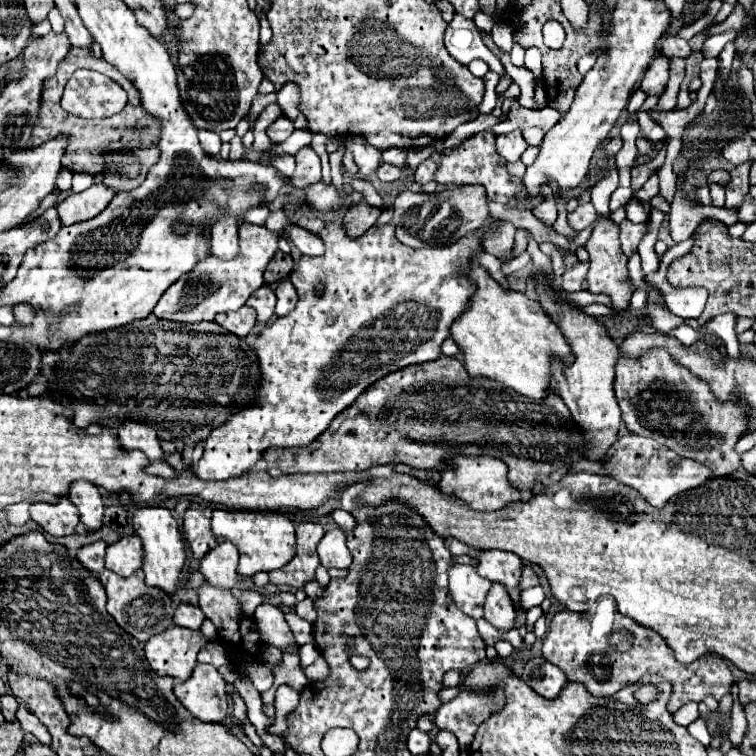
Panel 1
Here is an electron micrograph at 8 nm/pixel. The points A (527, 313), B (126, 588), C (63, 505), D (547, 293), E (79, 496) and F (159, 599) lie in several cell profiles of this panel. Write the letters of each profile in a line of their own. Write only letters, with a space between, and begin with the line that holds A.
A
B F
C
D
E

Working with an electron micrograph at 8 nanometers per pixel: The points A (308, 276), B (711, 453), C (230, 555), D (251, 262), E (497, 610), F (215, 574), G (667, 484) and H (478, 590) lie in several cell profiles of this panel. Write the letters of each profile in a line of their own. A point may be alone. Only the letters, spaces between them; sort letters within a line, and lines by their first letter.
A
B
C F
D
E
G
H

